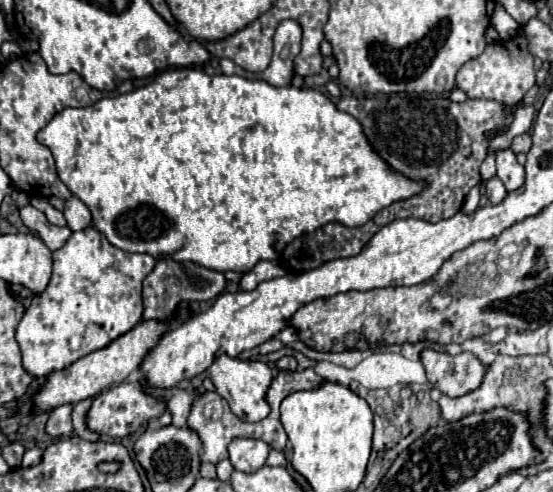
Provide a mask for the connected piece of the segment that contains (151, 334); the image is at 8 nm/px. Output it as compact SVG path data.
M154 320L140 322L136 328L132 328L124 336L110 342L106 348L80 358L78 362L74 362L72 366L60 370L60 372L52 372L46 380L44 390L38 392L34 398L38 412L50 412L52 408L62 406L62 404L76 404L84 398L92 398L92 396L100 394L110 384L122 382L130 372L140 368L144 356L148 354L150 348L154 348L154 344L160 340L160 336L162 336L162 332L166 332L166 328L168 328L166 324L160 324Z

